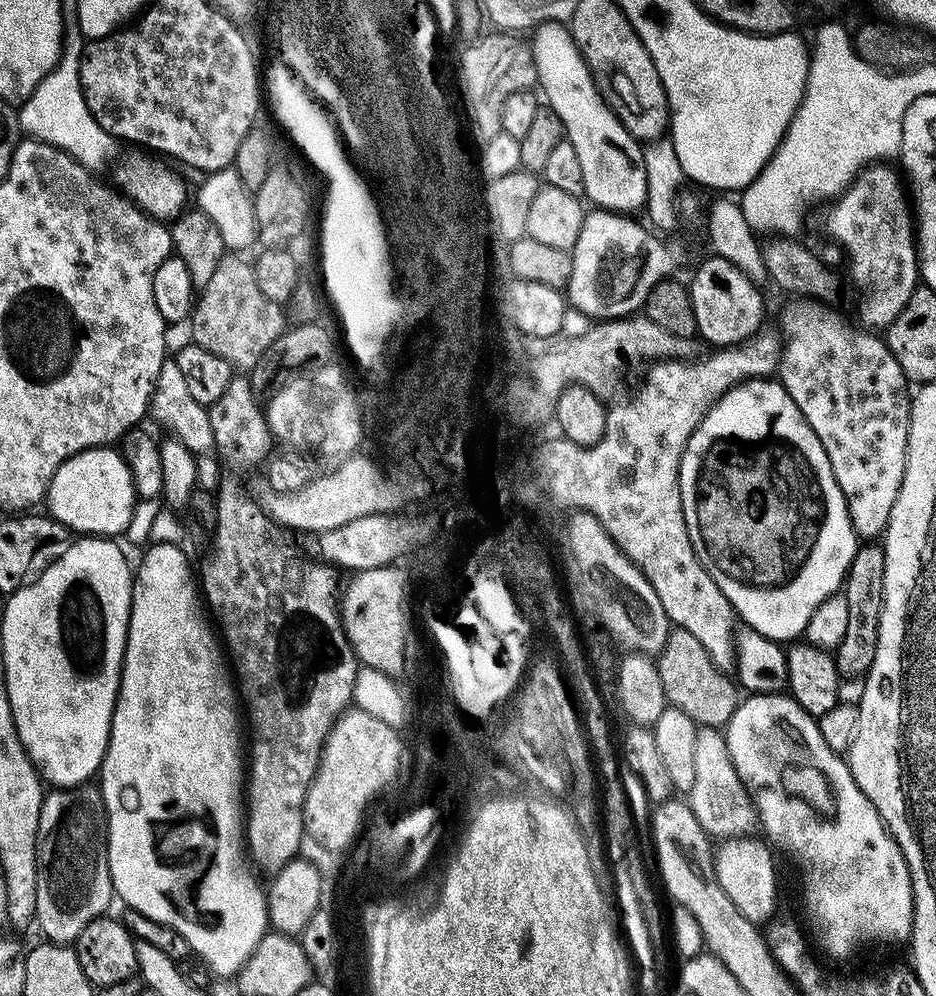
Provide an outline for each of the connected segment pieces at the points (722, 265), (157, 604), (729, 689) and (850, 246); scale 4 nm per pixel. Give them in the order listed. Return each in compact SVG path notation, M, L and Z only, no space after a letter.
M709 255L696 268L688 296L696 319L696 330L701 341L709 340L717 349L735 346L749 340L761 331L764 320L764 296L759 287L752 284L742 270L726 258Z
M152 544L148 549L149 552L140 560L140 568L138 564L134 572L132 613L128 619L124 668L120 672L120 693L116 696L116 709L112 712L112 734L108 738L108 749L98 773L98 787L104 799L104 809L108 812L108 865L112 891L119 899L121 896L128 903L127 907L131 911L146 914L146 918L154 918L154 922L162 922L178 930L178 934L186 938L189 949L195 953L200 963L208 967L213 977L232 978L251 958L259 940L270 928L268 897L262 884L260 888L256 881L257 873L250 867L250 860L246 855L246 744L245 741L244 744L240 741L242 712L238 707L238 692L230 675L229 661L206 615L206 604L202 599L194 568L188 565L188 556L183 552L185 549L179 544Z
M673 627L669 631L666 646L656 660L656 669L671 707L682 710L682 714L686 714L697 726L720 730L728 725L738 703L737 685L729 675L716 668L714 662L710 662L706 646L702 646L690 630Z
M872 163L861 169L849 187L827 205L828 213L824 216L829 238L844 247L852 263L852 276L857 286L868 288L872 284L871 276L884 276L884 288L874 285L872 296L864 300L865 318L884 326L892 324L894 318L902 314L902 306L910 302L910 294L918 286L918 245L914 239L910 200L901 173L886 165Z

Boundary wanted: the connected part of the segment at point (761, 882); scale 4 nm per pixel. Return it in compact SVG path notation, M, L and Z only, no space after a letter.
M760 838L729 840L721 843L714 852L716 877L722 890L726 890L730 902L738 906L740 913L757 926L767 925L777 915L776 864L772 861L772 856L774 857L773 849Z

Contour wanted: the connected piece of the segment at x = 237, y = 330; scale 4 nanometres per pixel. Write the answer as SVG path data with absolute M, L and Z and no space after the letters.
M236 254L225 255L224 260L218 262L218 270L214 270L210 283L199 289L190 317L190 340L202 346L202 350L210 350L210 354L226 358L233 369L252 370L266 354L266 350L270 350L272 343L286 331L285 309L270 302L270 298L262 294L251 263L239 258Z

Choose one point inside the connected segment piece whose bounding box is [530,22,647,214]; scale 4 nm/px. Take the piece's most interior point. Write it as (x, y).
(613, 172)

